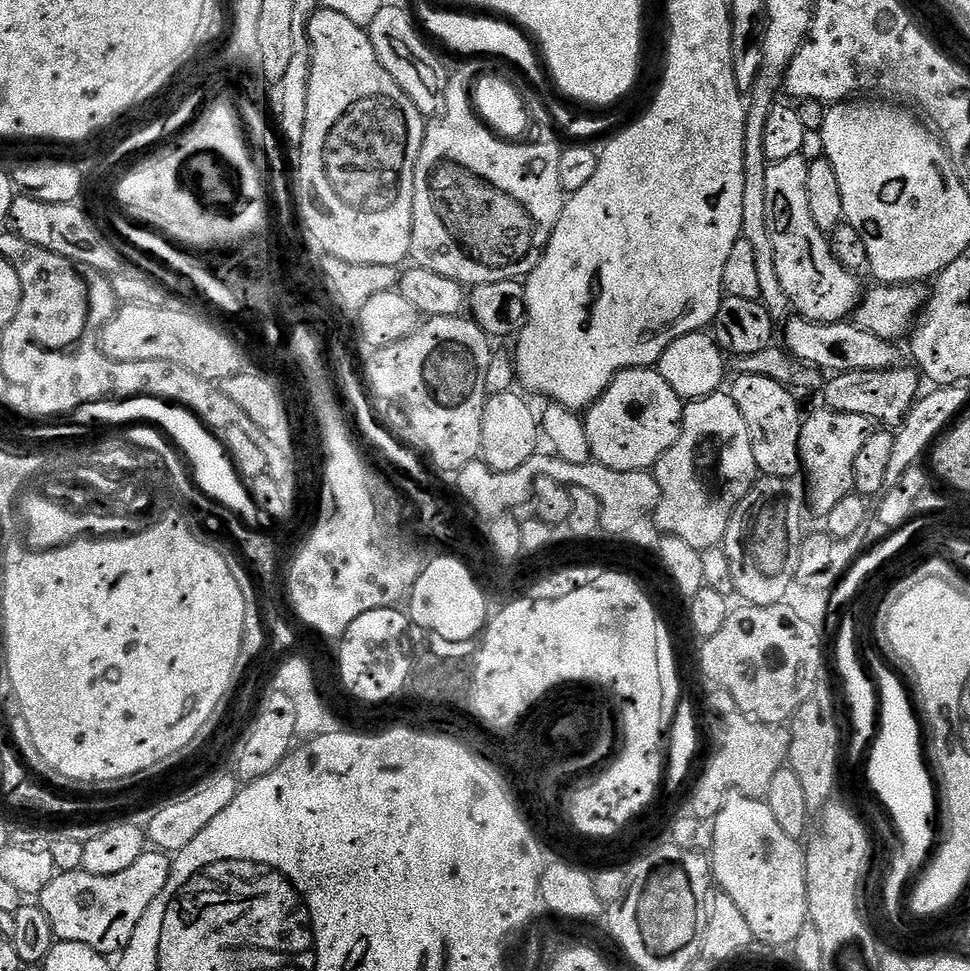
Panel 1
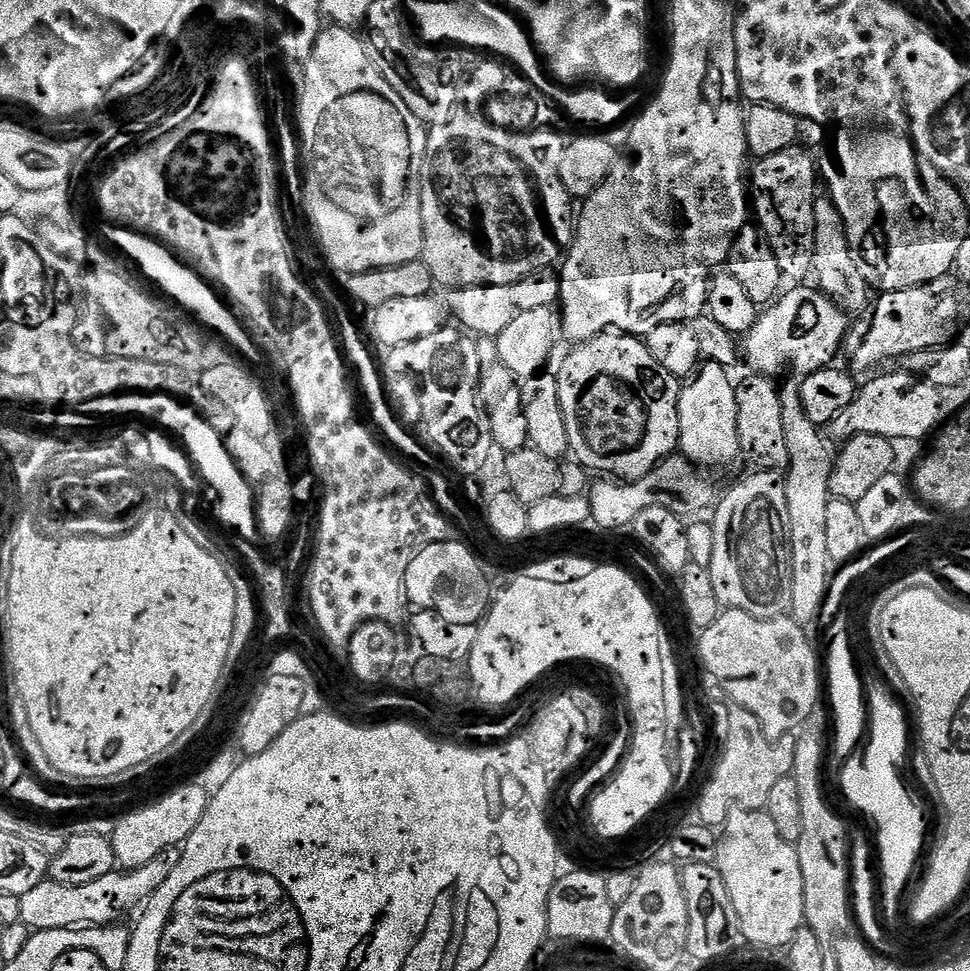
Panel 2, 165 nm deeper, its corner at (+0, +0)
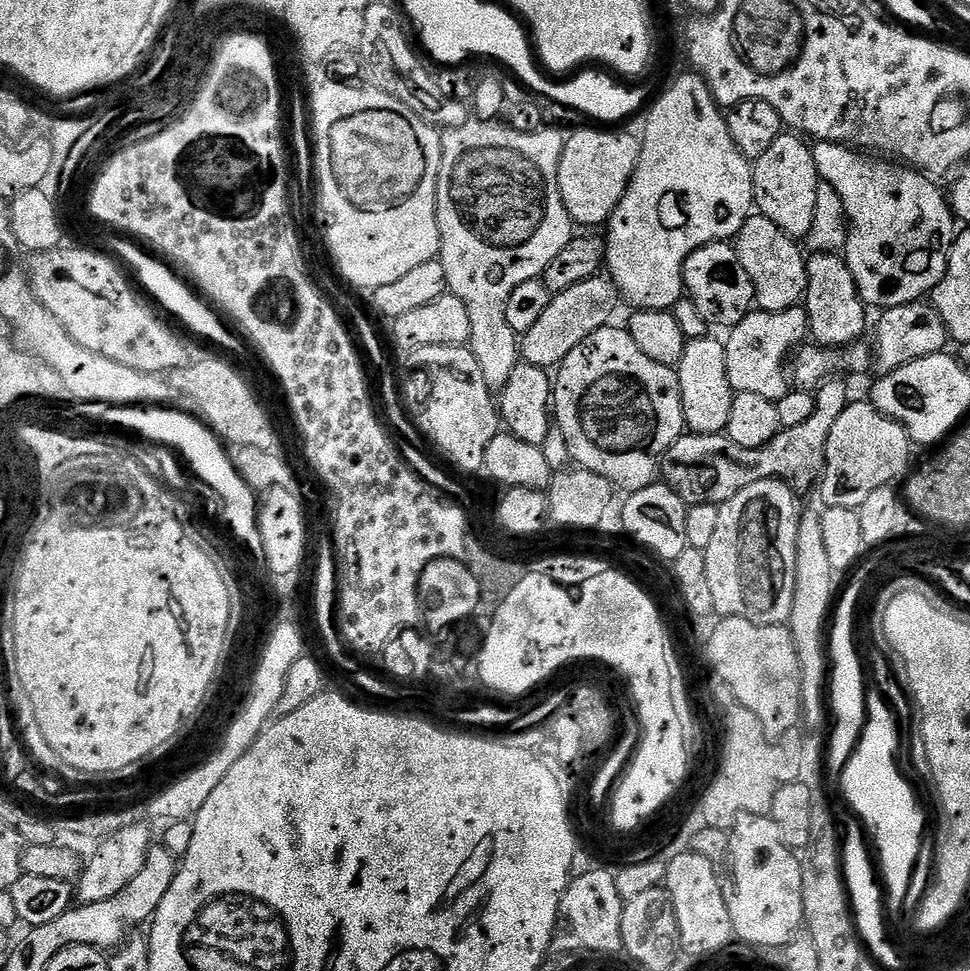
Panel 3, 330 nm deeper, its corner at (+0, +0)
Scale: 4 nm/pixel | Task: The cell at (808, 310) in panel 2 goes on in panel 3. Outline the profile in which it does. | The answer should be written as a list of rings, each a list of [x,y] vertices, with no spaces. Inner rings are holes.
[[[797,306],[781,312],[749,312],[746,318],[742,318],[742,322],[730,329],[728,340],[723,341],[726,378],[730,378],[733,393],[762,394],[762,398],[774,401],[782,399],[790,391],[786,379],[786,361],[805,343],[808,335],[808,314],[803,307]]]

